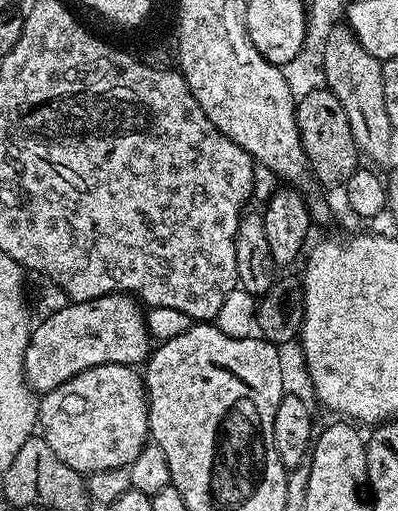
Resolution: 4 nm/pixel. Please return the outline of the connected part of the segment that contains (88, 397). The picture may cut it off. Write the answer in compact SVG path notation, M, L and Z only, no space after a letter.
M130 364L93 366L69 378L61 387L54 388L39 400L37 428L43 440L53 446L53 454L73 470L90 474L97 470L127 468L149 443L147 390L143 377Z

